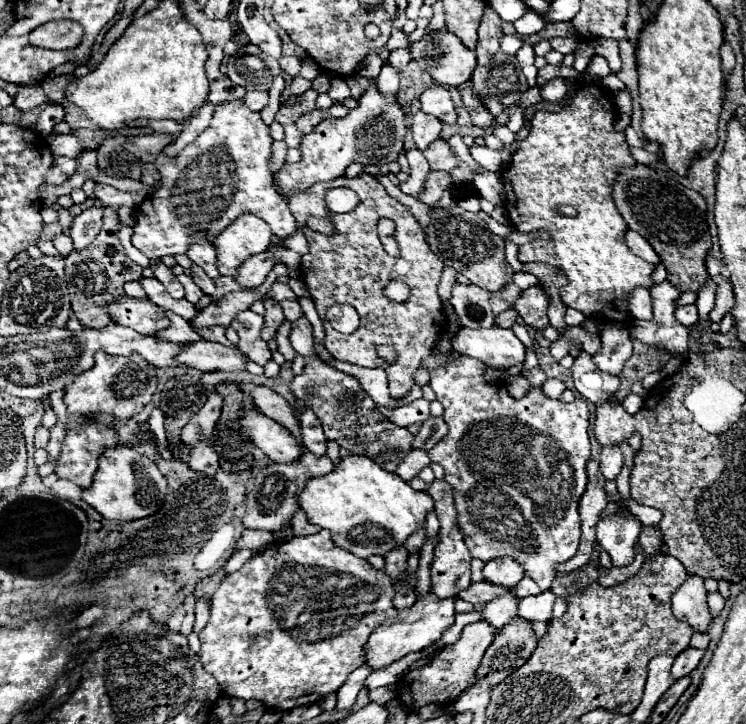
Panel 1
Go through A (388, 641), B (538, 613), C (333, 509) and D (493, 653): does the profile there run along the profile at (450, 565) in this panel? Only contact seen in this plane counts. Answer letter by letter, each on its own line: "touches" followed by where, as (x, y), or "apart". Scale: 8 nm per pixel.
A: touches (444, 597)
B: apart
C: touches (431, 499)
D: apart

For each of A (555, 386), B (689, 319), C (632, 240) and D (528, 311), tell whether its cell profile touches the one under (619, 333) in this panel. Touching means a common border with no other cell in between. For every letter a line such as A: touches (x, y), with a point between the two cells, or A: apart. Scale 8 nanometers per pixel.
A: apart
B: apart
C: apart
D: apart

